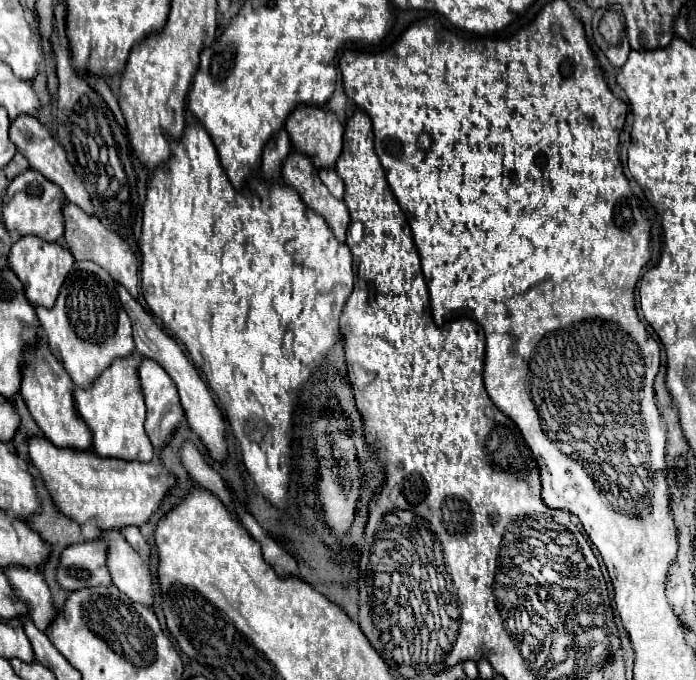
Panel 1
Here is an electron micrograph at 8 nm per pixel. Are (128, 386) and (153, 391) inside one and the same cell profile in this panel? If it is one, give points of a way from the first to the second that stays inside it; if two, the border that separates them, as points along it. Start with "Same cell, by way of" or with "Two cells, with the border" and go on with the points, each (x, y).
Two cells, with the border (141, 358), (137, 372), (145, 401), (145, 430), (157, 452)

